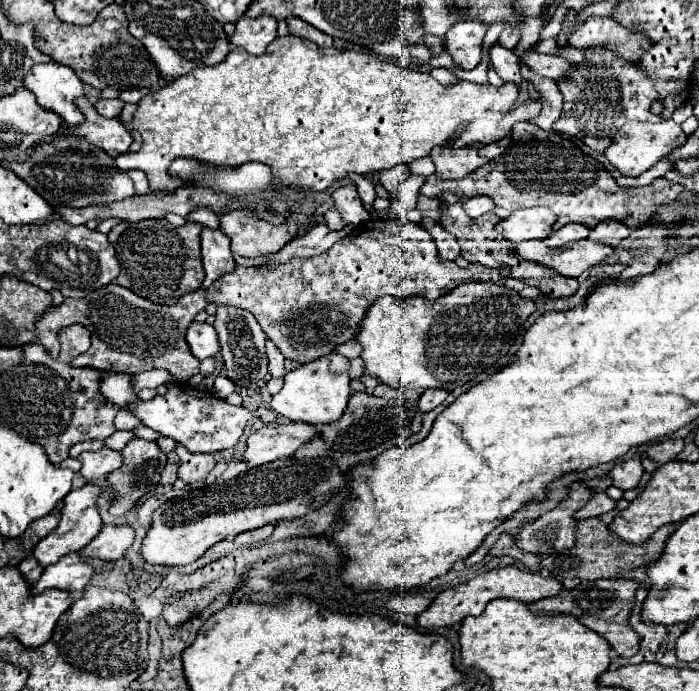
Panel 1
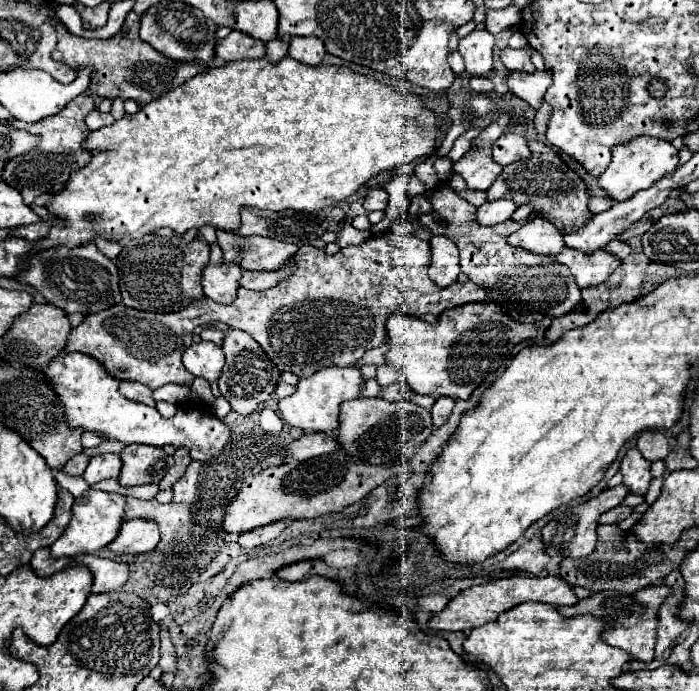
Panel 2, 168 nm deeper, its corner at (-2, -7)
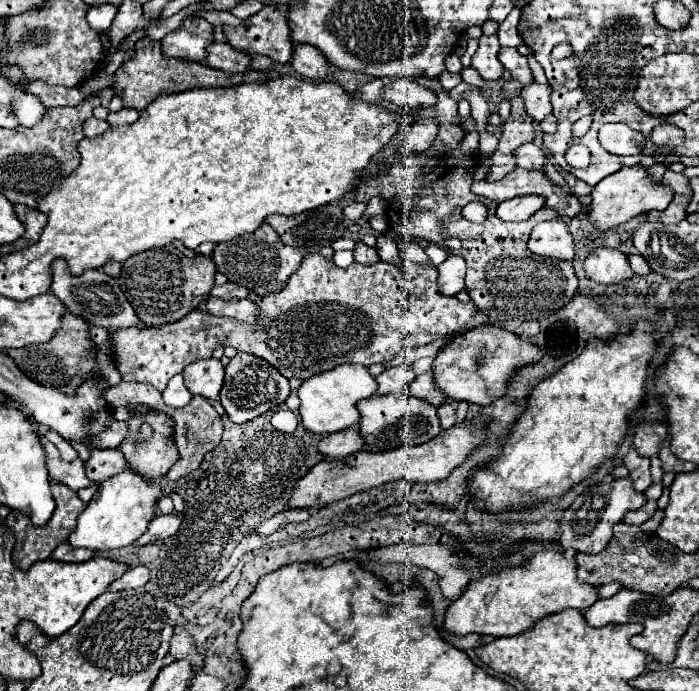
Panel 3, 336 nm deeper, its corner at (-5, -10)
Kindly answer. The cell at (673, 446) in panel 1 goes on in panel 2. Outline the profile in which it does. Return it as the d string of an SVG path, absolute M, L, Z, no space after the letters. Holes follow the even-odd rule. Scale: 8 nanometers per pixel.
M648 430L648 432L642 432L640 438L638 438L638 450L642 452L642 456L648 460L648 462L656 462L656 460L664 460L672 446L668 444L666 436L662 432L654 432L654 430Z

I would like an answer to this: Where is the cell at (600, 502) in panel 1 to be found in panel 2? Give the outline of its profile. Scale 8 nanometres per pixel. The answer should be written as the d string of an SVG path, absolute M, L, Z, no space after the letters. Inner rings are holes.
M616 506L616 508L608 510L608 512L604 512L598 522L600 524L616 524L616 522L624 520L628 514L632 514L632 508L628 508L628 506Z

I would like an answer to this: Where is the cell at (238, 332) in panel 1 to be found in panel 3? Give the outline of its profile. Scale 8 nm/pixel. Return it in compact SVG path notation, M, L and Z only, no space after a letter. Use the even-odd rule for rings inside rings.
M237 353L225 367L225 383L221 389L221 405L227 413L227 417L233 423L247 423L267 411L275 411L279 405L283 405L289 397L289 381L275 371L275 367L263 363L263 359L255 359L255 355L243 355Z

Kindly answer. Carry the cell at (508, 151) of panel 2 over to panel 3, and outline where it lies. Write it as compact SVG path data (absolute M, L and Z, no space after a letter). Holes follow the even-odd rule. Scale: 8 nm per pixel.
M533 143L519 147L515 157L517 157L517 165L525 169L541 169L547 163L547 155Z

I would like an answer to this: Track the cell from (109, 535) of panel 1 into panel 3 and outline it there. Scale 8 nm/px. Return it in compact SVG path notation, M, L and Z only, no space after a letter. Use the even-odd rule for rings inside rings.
M157 515L151 523L149 523L149 531L145 531L133 545L147 545L147 543L155 543L159 539L167 539L171 535L177 533L179 525L183 523L183 515Z

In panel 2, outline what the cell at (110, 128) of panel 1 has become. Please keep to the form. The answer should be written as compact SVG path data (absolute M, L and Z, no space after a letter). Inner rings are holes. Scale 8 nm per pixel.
M80 94L74 100L70 100L64 106L64 110L60 110L58 114L46 116L44 120L40 120L36 124L26 124L26 122L18 122L18 120L8 122L10 126L16 126L16 128L22 128L30 134L42 136L42 142L38 148L34 148L32 152L28 152L24 156L16 156L12 162L6 164L6 168L2 172L2 178L22 194L26 204L32 204L32 200L44 192L58 190L70 178L70 174L74 174L76 170L84 168L90 162L92 154L82 148L84 140L90 134L88 126L84 124L84 118L90 110L94 110L92 96Z

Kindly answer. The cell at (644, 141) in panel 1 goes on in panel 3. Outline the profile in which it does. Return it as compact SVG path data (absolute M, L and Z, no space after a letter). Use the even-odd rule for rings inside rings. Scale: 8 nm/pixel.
M641 165L635 167L625 167L605 179L601 179L593 191L591 191L591 203L587 205L587 221L597 229L597 231L609 231L615 229L621 223L627 223L629 219L649 213L649 211L661 211L671 203L671 189L663 183L653 183L647 175L647 169Z

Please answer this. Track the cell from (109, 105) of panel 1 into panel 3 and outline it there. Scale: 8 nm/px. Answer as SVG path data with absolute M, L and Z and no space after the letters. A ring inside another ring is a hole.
M91 117L91 119L87 119L83 123L85 137L97 137L97 135L101 135L107 129L109 129L109 123L107 121L101 121L101 119L95 119L95 117Z

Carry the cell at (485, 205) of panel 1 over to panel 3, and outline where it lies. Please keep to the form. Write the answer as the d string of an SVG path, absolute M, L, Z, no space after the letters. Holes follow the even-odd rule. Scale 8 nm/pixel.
M523 195L511 201L503 201L497 205L497 217L503 221L525 221L535 211L545 207L545 199L541 195Z

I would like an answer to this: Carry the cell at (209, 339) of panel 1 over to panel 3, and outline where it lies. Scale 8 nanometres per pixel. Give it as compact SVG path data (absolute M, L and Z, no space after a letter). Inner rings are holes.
M203 359L193 363L183 371L185 387L191 395L199 395L203 399L219 399L219 391L223 385L223 365L219 359Z

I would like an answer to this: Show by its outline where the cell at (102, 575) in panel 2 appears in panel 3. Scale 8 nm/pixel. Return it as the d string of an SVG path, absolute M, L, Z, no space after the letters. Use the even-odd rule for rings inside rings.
M139 565L139 567L129 567L127 573L117 579L115 583L109 585L109 591L121 591L121 589L139 589L143 585L147 585L149 581L149 569Z

